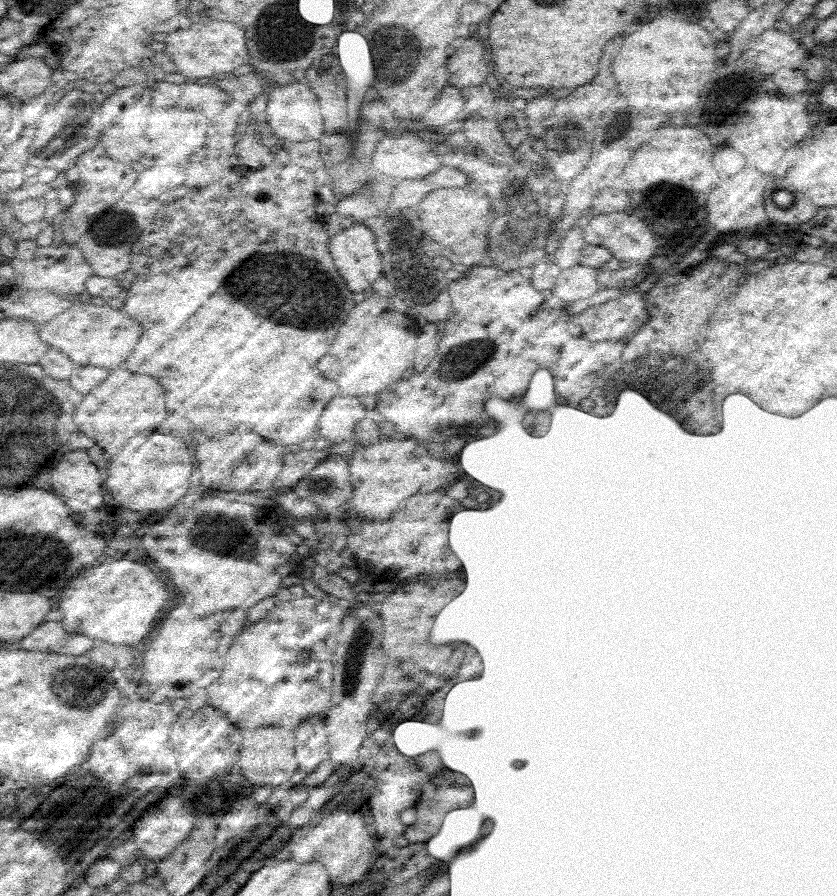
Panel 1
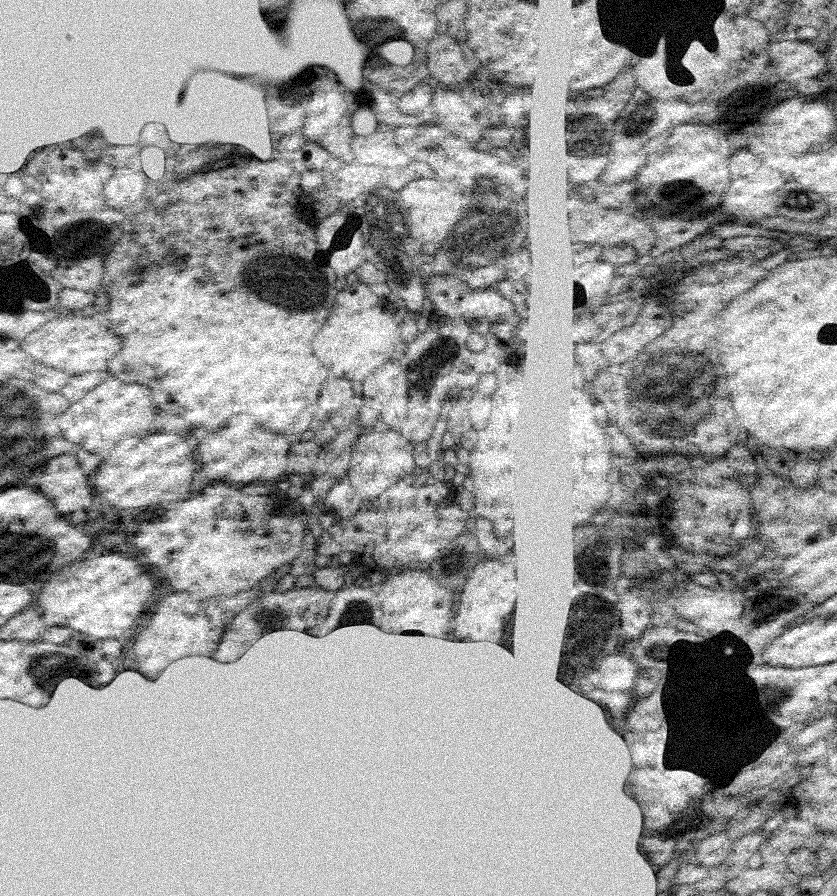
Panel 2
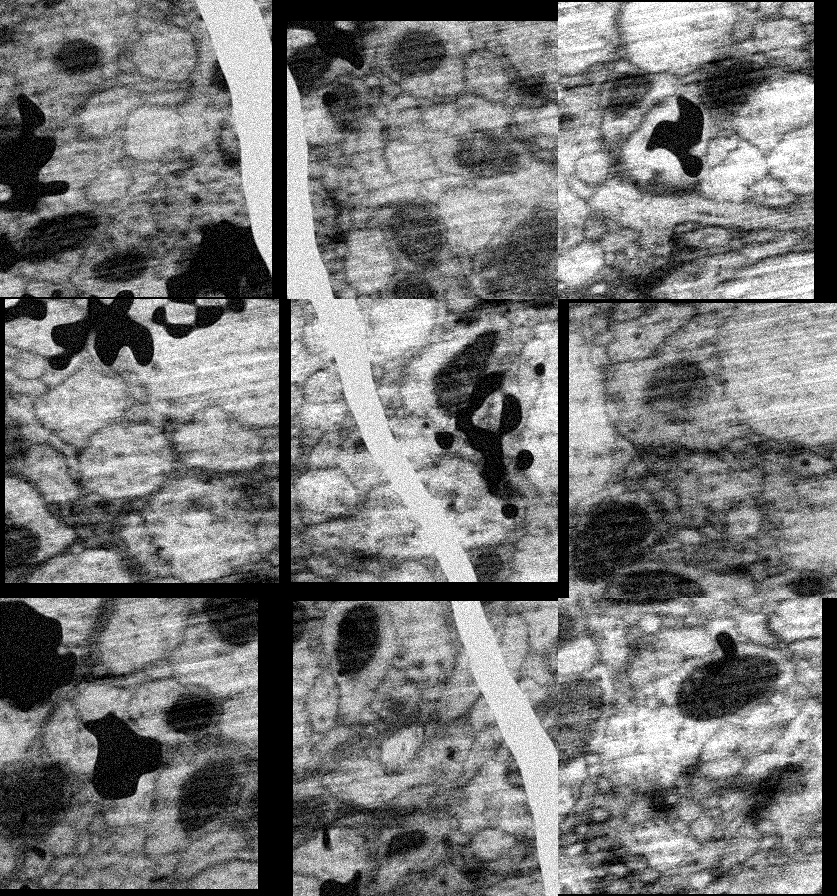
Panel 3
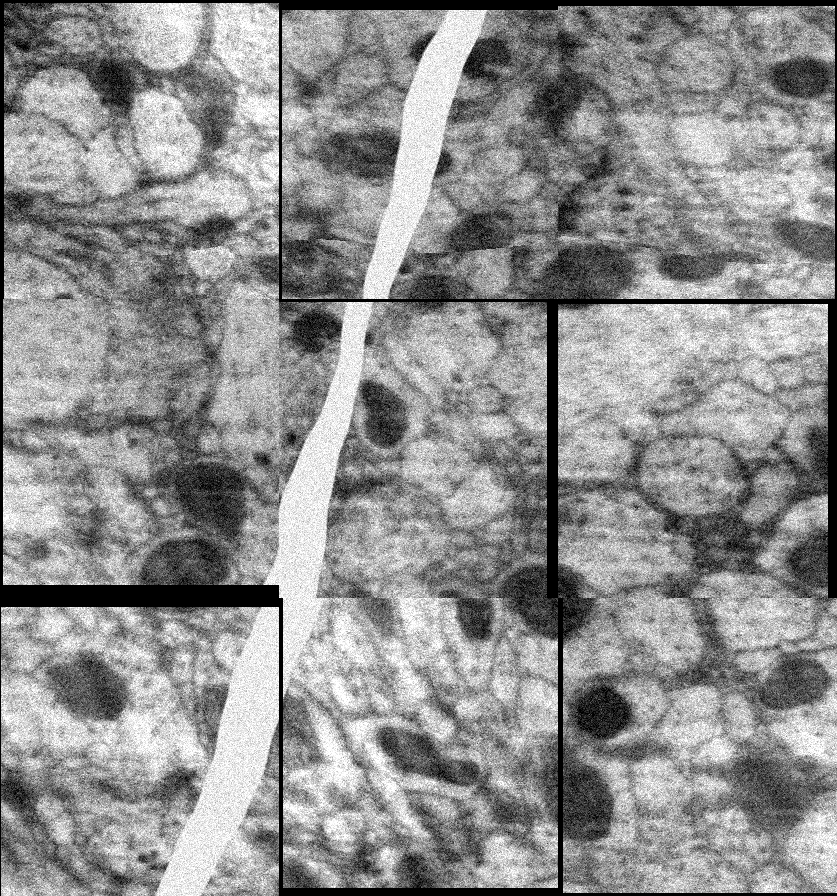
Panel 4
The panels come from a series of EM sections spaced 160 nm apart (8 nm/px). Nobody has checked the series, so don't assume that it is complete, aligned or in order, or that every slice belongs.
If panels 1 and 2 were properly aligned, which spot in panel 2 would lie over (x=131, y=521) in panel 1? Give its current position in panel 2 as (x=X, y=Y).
(x=128, y=520)

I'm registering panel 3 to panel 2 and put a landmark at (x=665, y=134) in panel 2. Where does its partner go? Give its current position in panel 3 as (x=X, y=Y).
(x=649, y=119)

